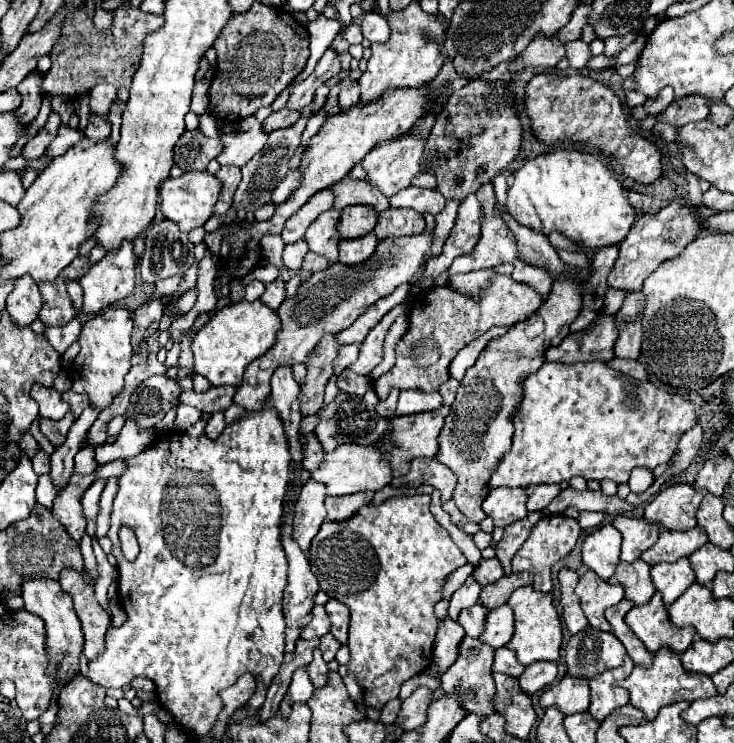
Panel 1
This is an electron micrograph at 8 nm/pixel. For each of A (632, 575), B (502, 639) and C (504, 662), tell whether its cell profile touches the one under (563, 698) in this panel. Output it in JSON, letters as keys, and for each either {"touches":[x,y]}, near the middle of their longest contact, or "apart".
{"A":"apart","B":"apart","C":"apart"}

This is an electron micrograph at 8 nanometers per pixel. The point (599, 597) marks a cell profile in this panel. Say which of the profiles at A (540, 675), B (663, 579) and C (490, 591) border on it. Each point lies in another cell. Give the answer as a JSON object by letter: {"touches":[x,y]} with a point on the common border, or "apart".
{"A":"apart","B":"apart","C":"apart"}

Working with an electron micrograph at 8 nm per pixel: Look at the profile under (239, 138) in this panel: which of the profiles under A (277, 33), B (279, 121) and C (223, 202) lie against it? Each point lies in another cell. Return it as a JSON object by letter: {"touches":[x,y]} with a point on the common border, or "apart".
{"A":{"touches":[245,117]},"B":{"touches":[263,130]},"C":{"touches":[232,165]}}

